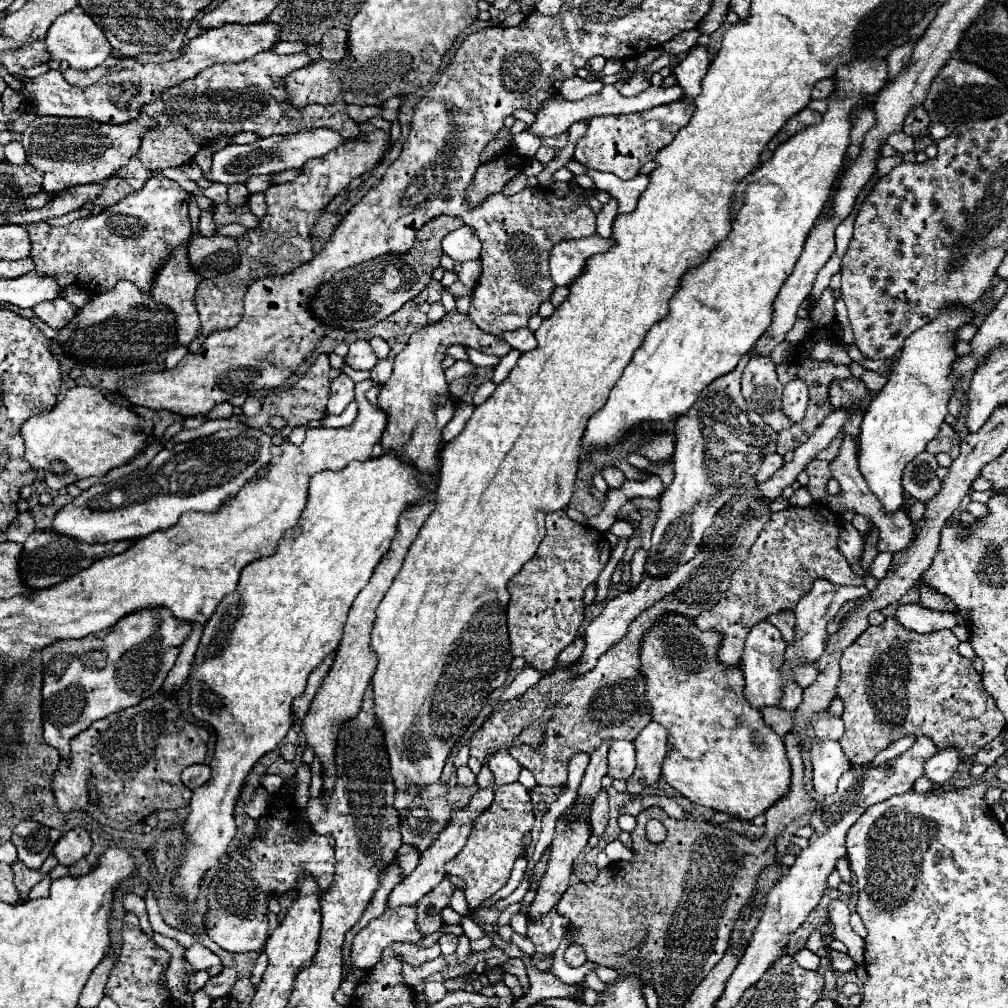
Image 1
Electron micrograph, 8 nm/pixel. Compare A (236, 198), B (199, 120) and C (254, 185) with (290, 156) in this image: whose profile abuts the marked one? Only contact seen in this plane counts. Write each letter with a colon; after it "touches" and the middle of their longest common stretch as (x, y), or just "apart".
A: touches (236, 182)
B: touches (307, 129)
C: touches (258, 175)

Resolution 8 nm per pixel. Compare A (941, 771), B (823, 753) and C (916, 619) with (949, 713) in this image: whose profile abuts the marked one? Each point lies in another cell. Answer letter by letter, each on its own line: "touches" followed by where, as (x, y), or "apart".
A: touches (955, 749)
B: touches (844, 753)
C: touches (917, 631)

